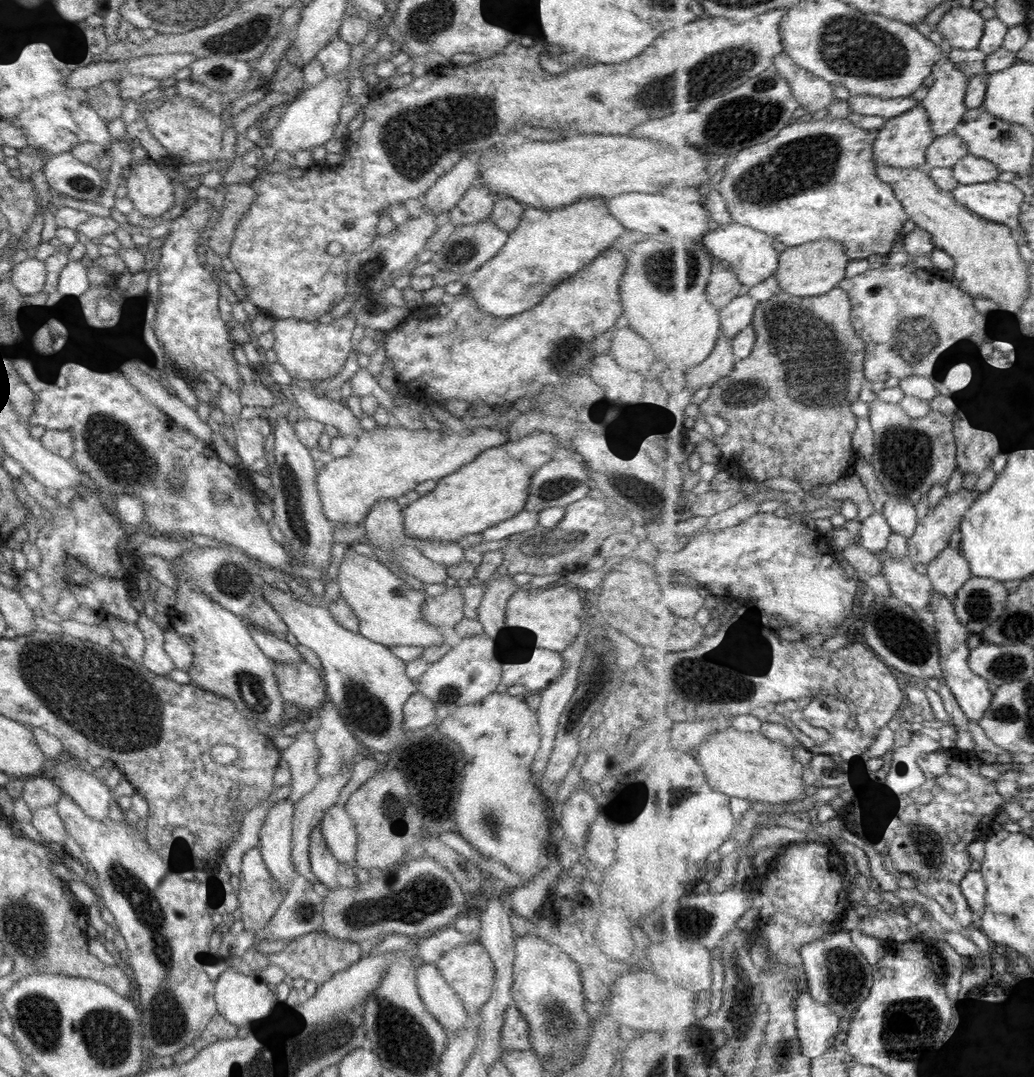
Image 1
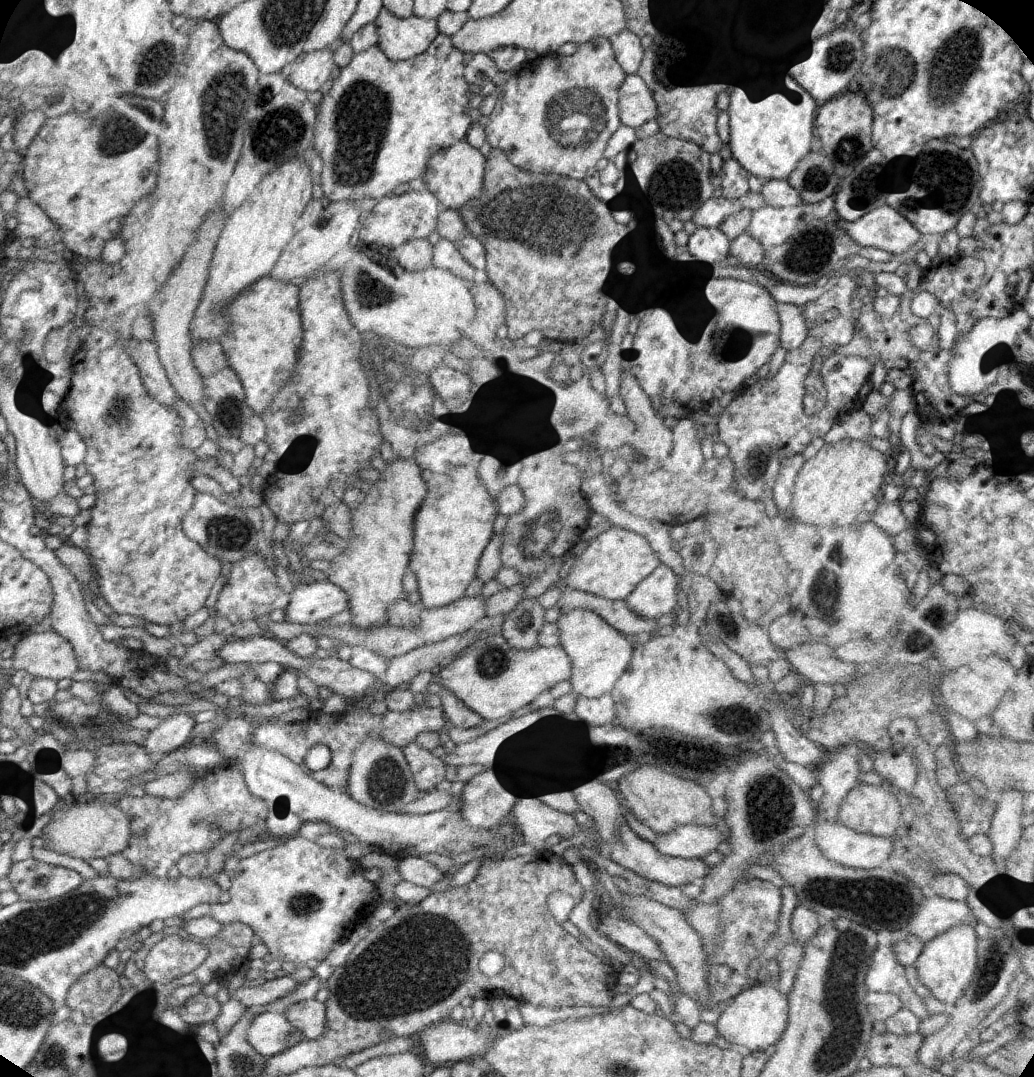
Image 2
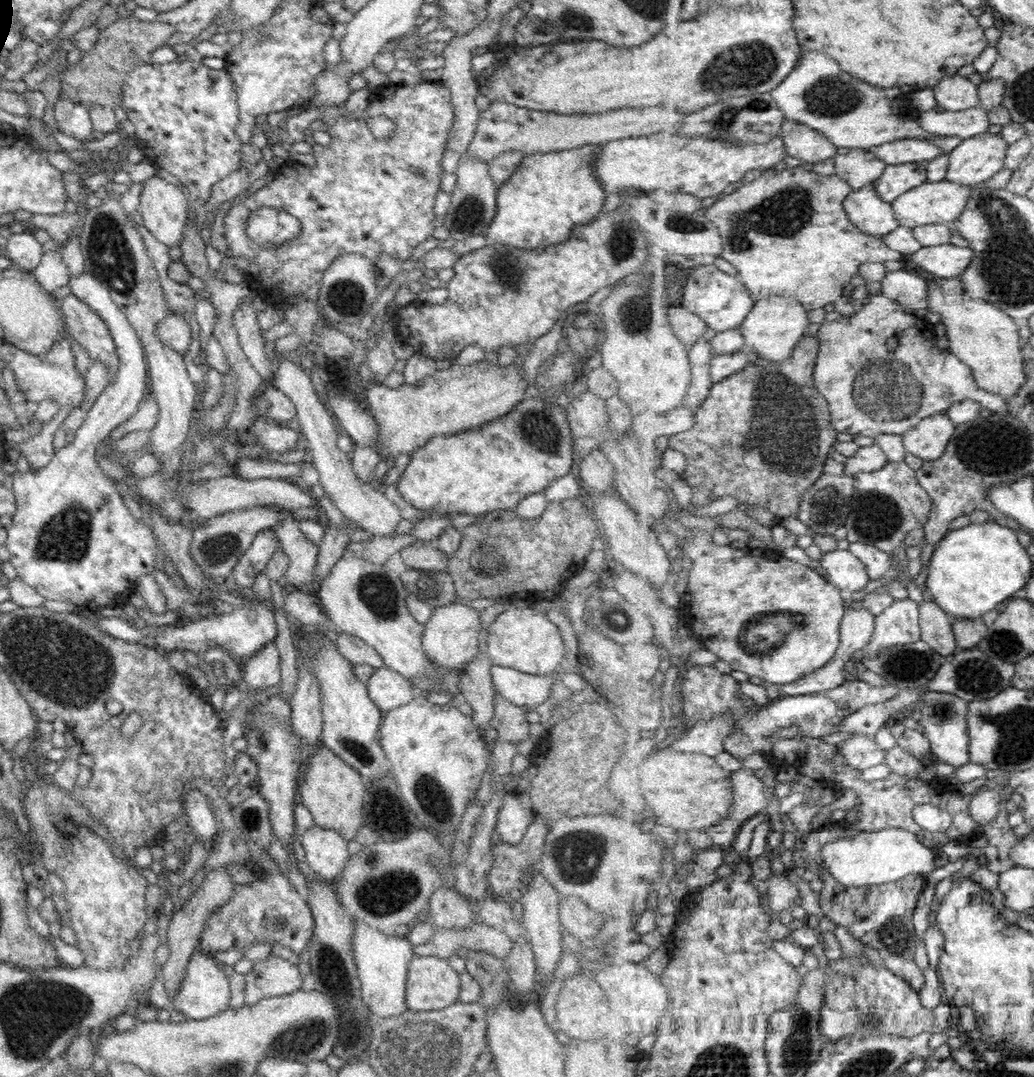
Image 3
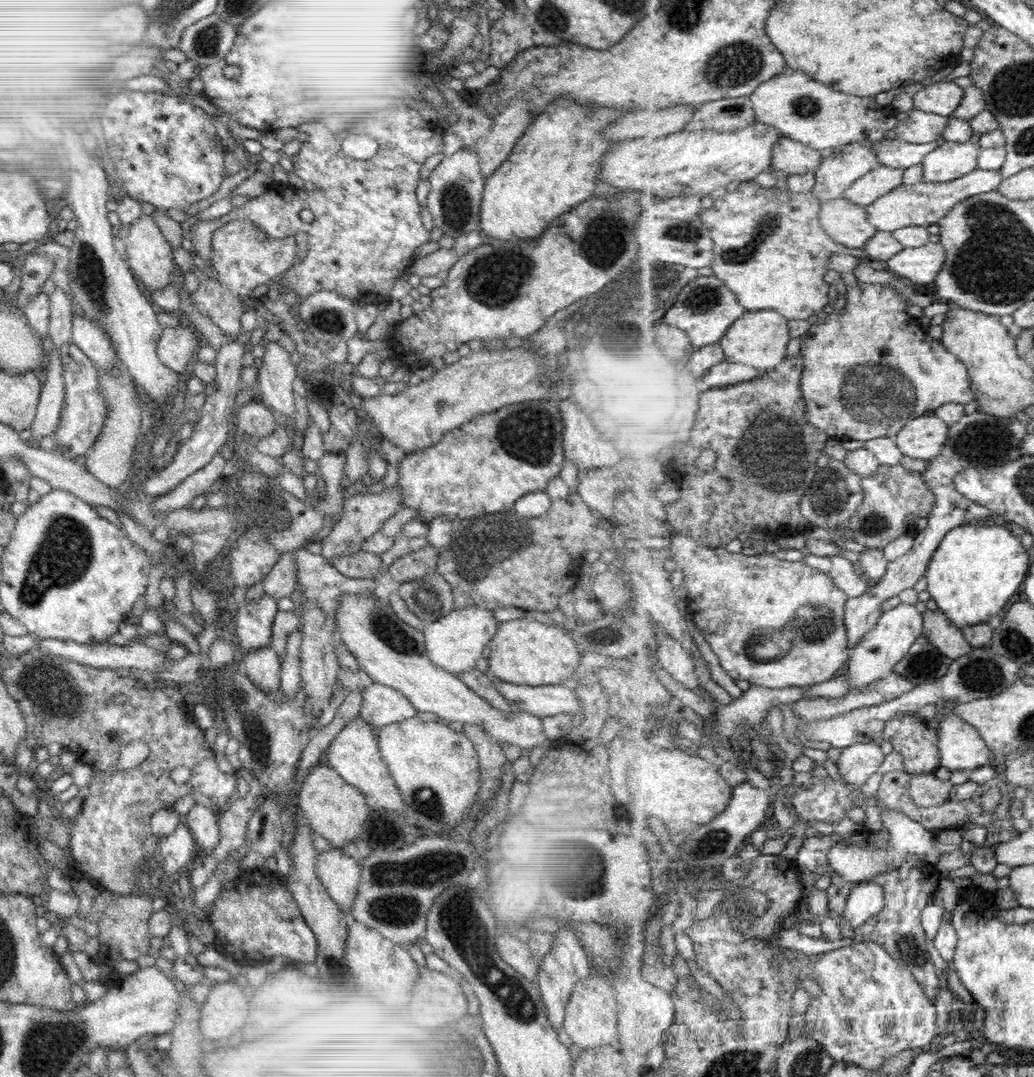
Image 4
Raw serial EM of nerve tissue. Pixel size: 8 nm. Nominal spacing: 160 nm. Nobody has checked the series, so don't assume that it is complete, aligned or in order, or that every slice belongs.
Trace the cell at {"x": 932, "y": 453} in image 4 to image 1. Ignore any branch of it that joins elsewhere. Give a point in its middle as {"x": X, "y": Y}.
{"x": 962, "y": 377}

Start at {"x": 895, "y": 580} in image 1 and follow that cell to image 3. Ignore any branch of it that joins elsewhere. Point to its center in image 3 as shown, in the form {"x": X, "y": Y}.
{"x": 902, "y": 624}

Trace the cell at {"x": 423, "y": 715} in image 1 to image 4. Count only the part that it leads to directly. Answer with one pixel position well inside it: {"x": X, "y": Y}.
{"x": 380, "y": 706}

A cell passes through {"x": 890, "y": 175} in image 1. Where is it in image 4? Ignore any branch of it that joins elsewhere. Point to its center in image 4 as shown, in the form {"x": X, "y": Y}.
{"x": 1005, "y": 384}

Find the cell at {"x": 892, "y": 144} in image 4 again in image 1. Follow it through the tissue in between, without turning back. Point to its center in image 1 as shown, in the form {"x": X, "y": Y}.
{"x": 867, "y": 106}

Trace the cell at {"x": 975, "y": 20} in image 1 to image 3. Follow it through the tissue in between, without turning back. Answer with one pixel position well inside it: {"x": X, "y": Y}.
{"x": 956, "y": 94}

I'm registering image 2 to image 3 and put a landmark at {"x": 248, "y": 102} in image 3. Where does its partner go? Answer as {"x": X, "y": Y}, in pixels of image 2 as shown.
{"x": 10, "y": 534}

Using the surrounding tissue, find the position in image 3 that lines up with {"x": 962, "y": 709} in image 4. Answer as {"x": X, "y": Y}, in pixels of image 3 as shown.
{"x": 957, "y": 713}

